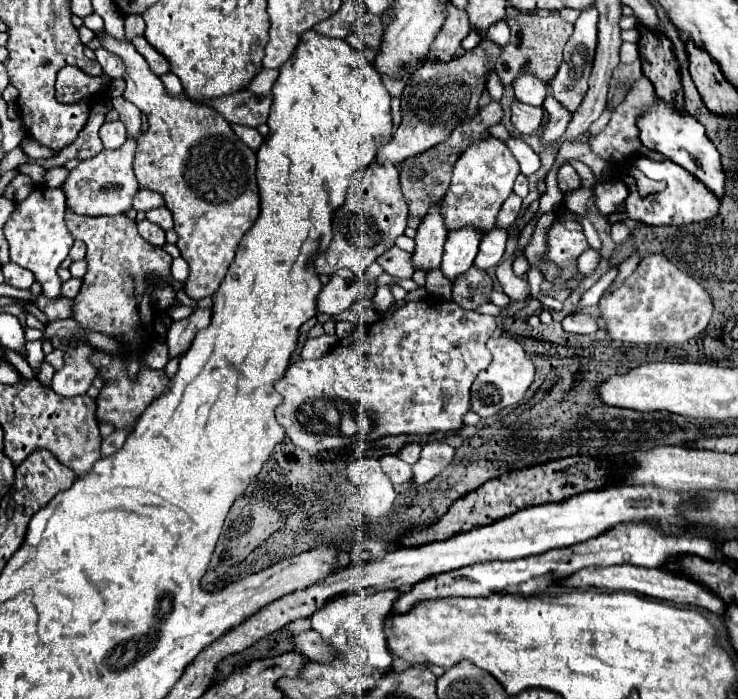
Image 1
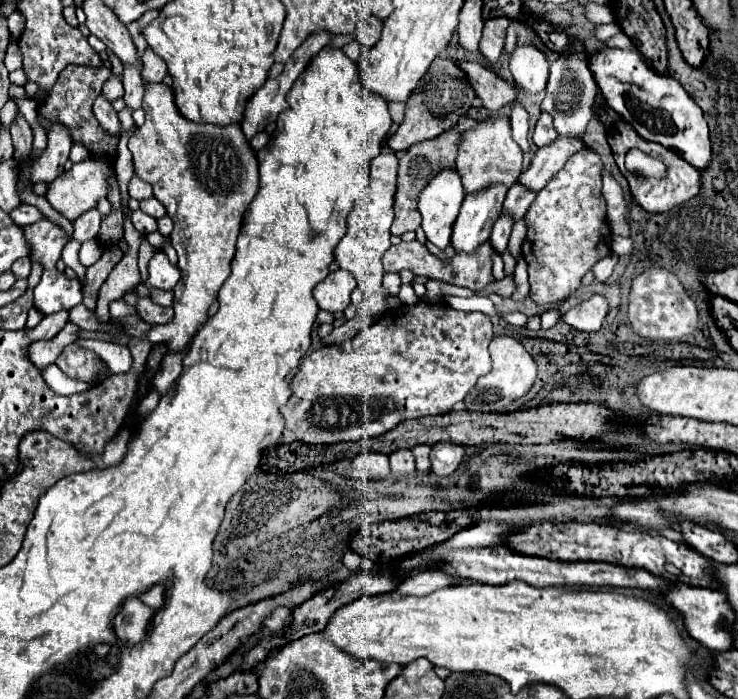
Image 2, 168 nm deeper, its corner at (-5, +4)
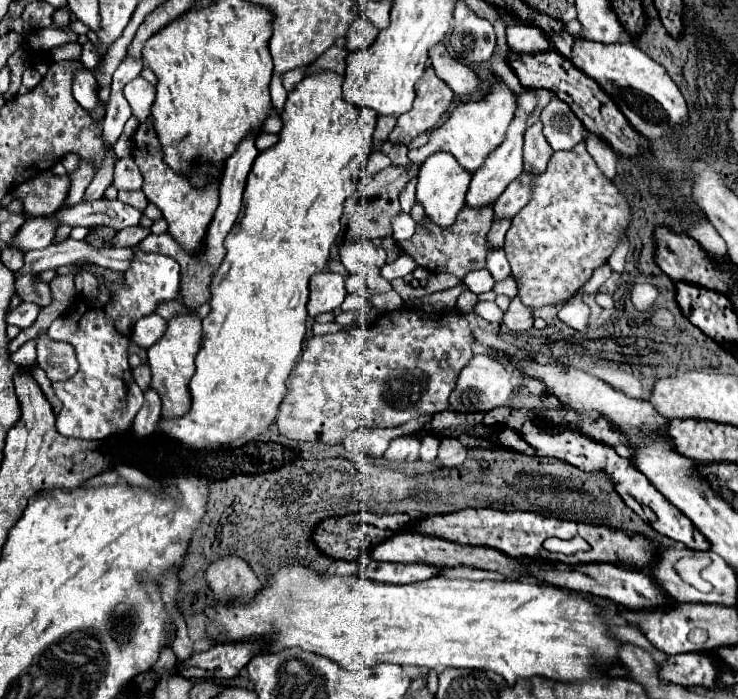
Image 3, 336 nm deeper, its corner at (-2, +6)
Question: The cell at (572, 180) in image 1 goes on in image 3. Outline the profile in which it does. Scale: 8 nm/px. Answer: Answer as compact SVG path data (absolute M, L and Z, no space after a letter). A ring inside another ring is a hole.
M585 141L567 151L555 151L545 173L535 179L533 199L513 217L511 229L505 235L505 253L511 263L511 273L519 281L519 295L527 307L539 309L545 305L559 305L575 295L575 291L591 279L593 269L607 263L621 231L631 221L629 205L617 187L607 181L593 157L587 153Z

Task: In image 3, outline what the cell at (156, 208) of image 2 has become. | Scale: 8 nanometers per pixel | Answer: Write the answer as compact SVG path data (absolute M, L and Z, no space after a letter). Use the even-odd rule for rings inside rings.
M119 191L117 199L127 203L127 205L131 205L131 207L135 207L135 209L139 209L139 211L143 211L149 205L149 201L147 201L143 191Z

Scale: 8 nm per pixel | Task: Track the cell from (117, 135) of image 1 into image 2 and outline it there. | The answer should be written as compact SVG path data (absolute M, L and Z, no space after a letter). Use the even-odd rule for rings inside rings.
M98 95L92 103L92 111L96 115L96 119L102 123L102 127L106 127L106 131L114 131L114 135L120 135L120 123L118 123L118 115L114 111L114 107L110 105L108 99L104 99L102 95Z

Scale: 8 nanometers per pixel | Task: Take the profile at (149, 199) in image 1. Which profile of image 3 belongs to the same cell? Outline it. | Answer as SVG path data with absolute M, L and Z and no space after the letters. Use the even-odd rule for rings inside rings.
M133 157L117 159L113 185L115 185L119 191L137 191L137 189L141 189L143 177L141 177L141 173L139 173L137 163L133 161Z

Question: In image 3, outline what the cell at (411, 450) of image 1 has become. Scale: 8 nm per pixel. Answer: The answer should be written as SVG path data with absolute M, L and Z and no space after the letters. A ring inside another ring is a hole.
M425 435L421 439L421 451L419 451L419 459L421 461L433 461L437 457L437 447L439 447L439 439L433 435Z

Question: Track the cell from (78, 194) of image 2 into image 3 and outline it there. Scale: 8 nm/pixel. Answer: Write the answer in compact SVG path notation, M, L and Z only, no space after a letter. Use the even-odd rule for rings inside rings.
M43 171L31 181L25 181L13 189L13 197L19 197L25 205L25 215L49 215L65 207L65 197L71 189L69 175L55 175L53 171Z

